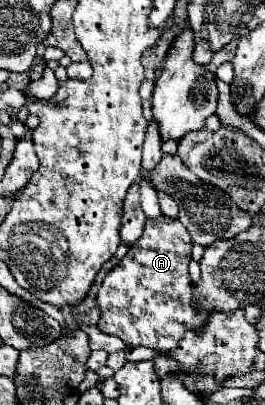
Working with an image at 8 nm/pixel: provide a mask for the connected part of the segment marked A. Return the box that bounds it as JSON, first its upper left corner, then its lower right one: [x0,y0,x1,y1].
[97,217,207,353]

